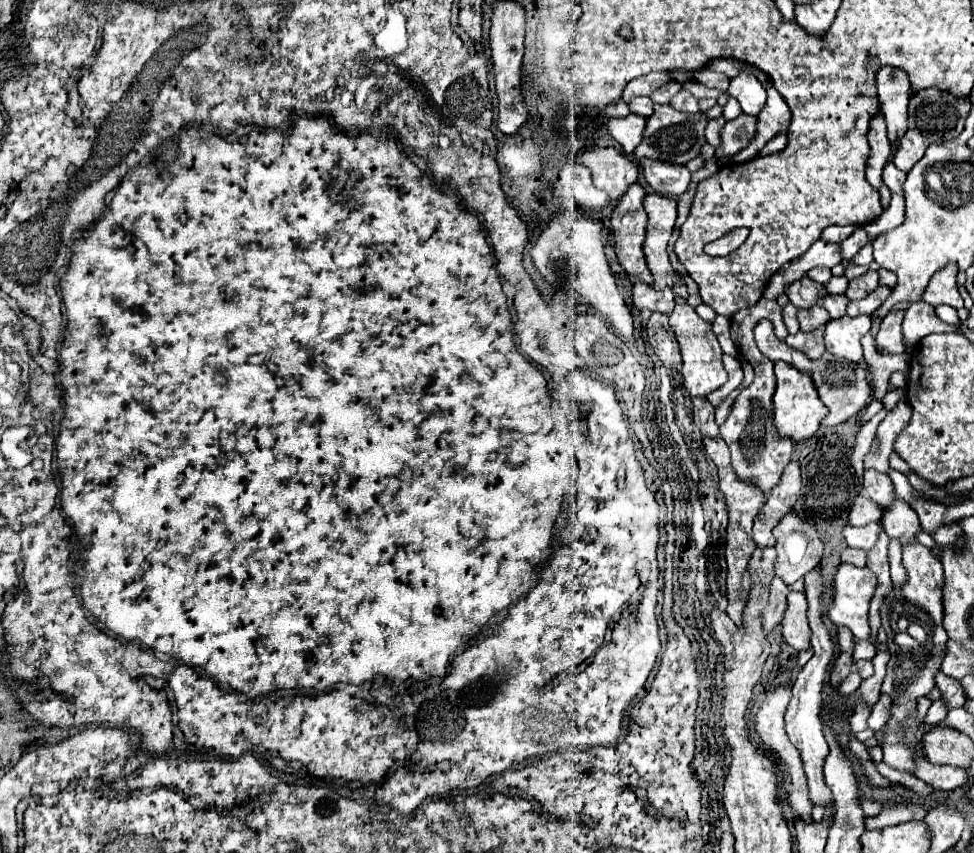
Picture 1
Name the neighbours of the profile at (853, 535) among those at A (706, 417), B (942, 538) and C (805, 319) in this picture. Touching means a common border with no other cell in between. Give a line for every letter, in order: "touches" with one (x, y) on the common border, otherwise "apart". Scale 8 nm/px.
A: apart
B: apart
C: apart

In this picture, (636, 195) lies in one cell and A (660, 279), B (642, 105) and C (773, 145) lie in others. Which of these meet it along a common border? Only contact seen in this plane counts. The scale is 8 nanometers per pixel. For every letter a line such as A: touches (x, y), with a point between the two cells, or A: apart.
A: touches (645, 239)
B: apart
C: apart

